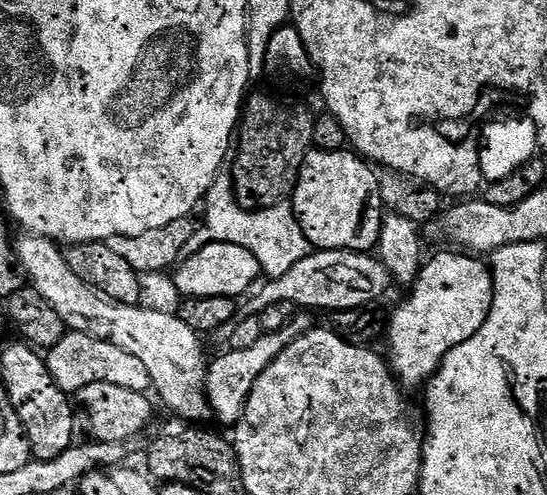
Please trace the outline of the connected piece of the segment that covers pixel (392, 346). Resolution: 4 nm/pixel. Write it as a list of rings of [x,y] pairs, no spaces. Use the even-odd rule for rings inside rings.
[[[453,252],[457,254],[441,254],[438,258],[433,258],[424,263],[421,267],[421,273],[417,276],[417,281],[413,284],[412,288],[408,291],[409,299],[398,308],[393,314],[393,319],[390,317],[387,322],[387,339],[389,338],[389,354],[391,359],[391,369],[400,385],[406,391],[424,387],[429,379],[437,373],[440,368],[442,360],[448,356],[455,347],[463,344],[467,340],[471,340],[471,336],[475,336],[475,332],[479,332],[479,328],[483,328],[483,324],[487,320],[487,316],[491,312],[491,304],[493,303],[493,271],[488,265],[485,266],[480,257],[470,256],[465,252]]]

